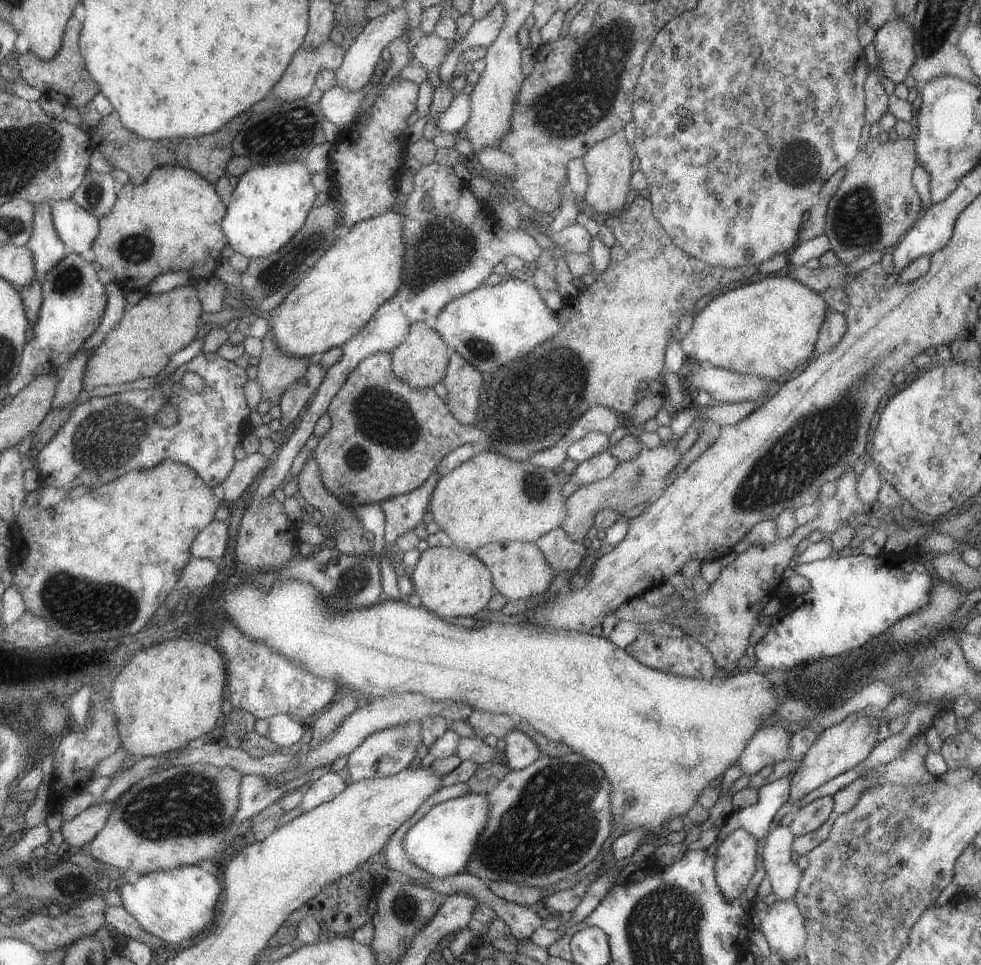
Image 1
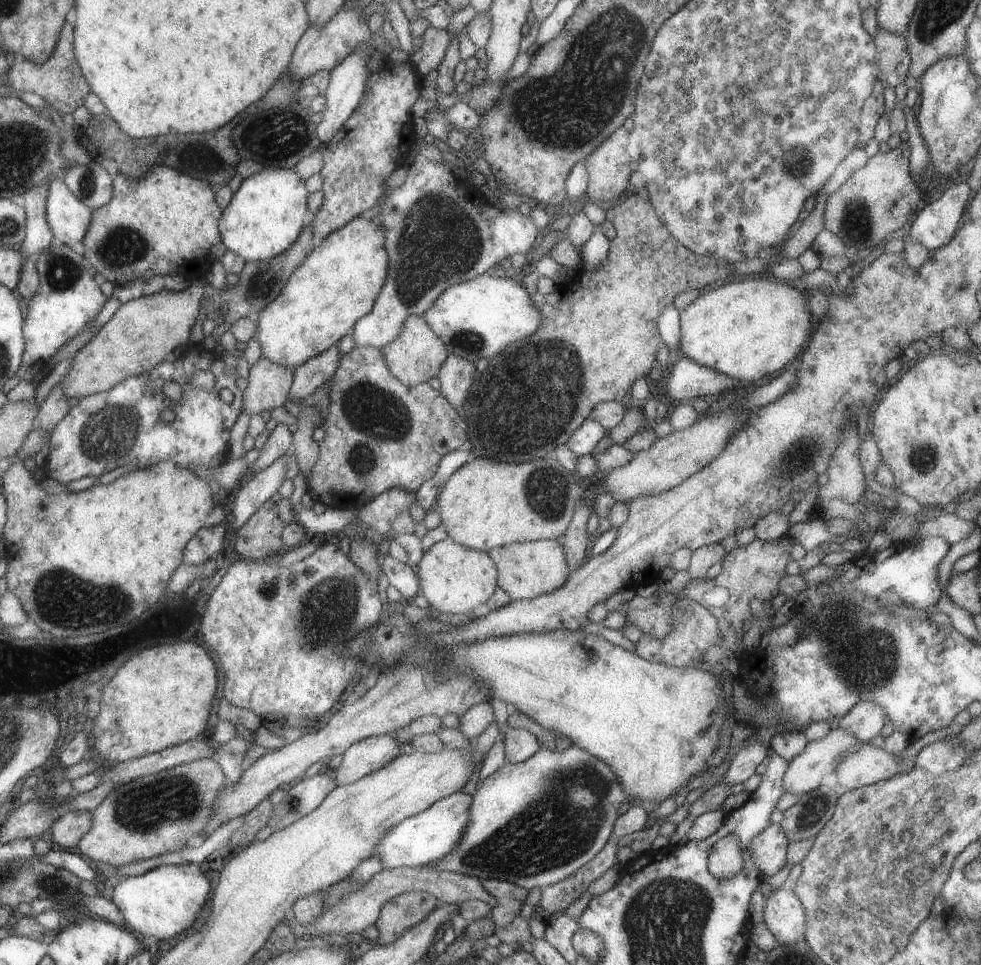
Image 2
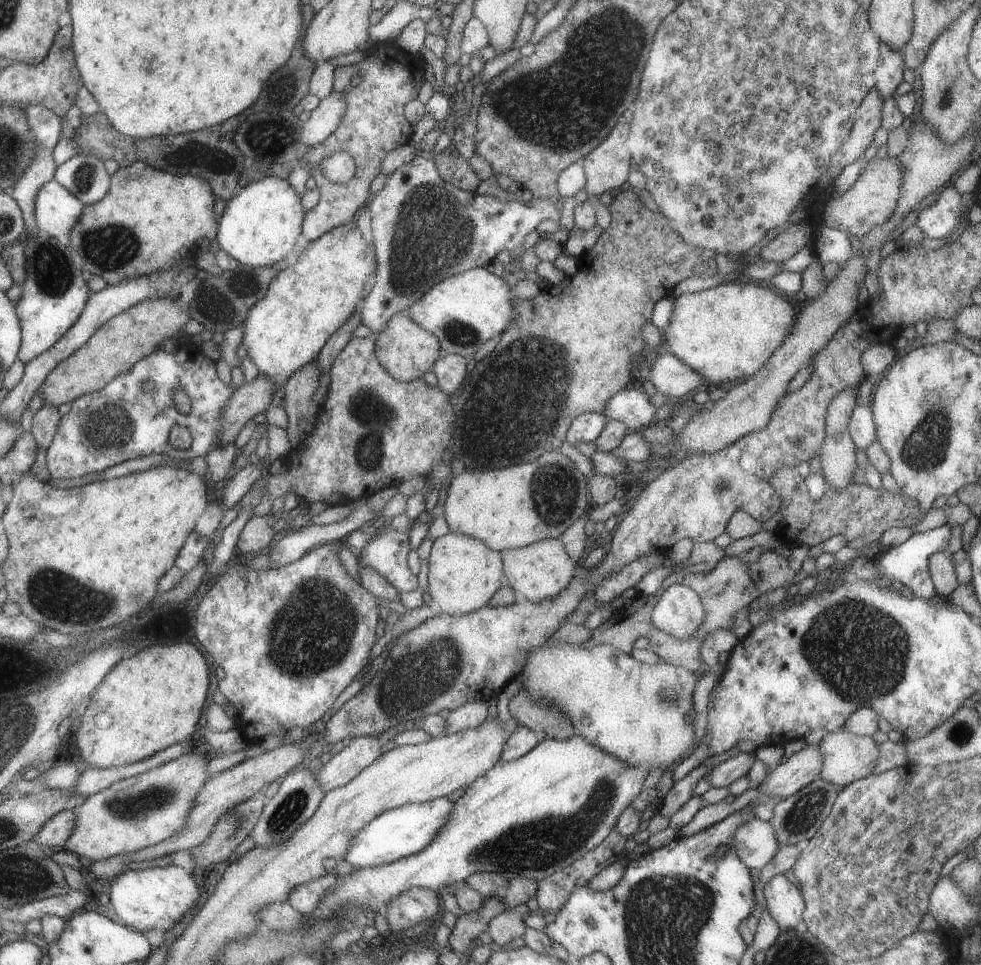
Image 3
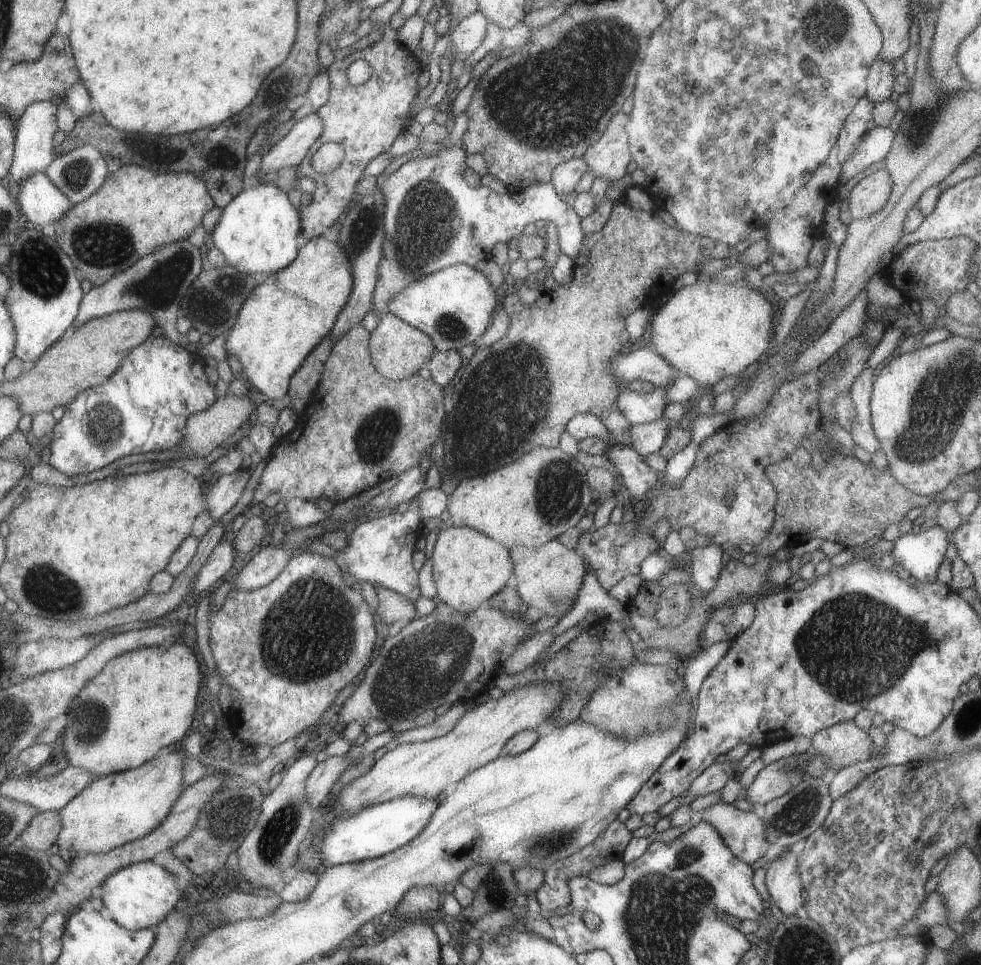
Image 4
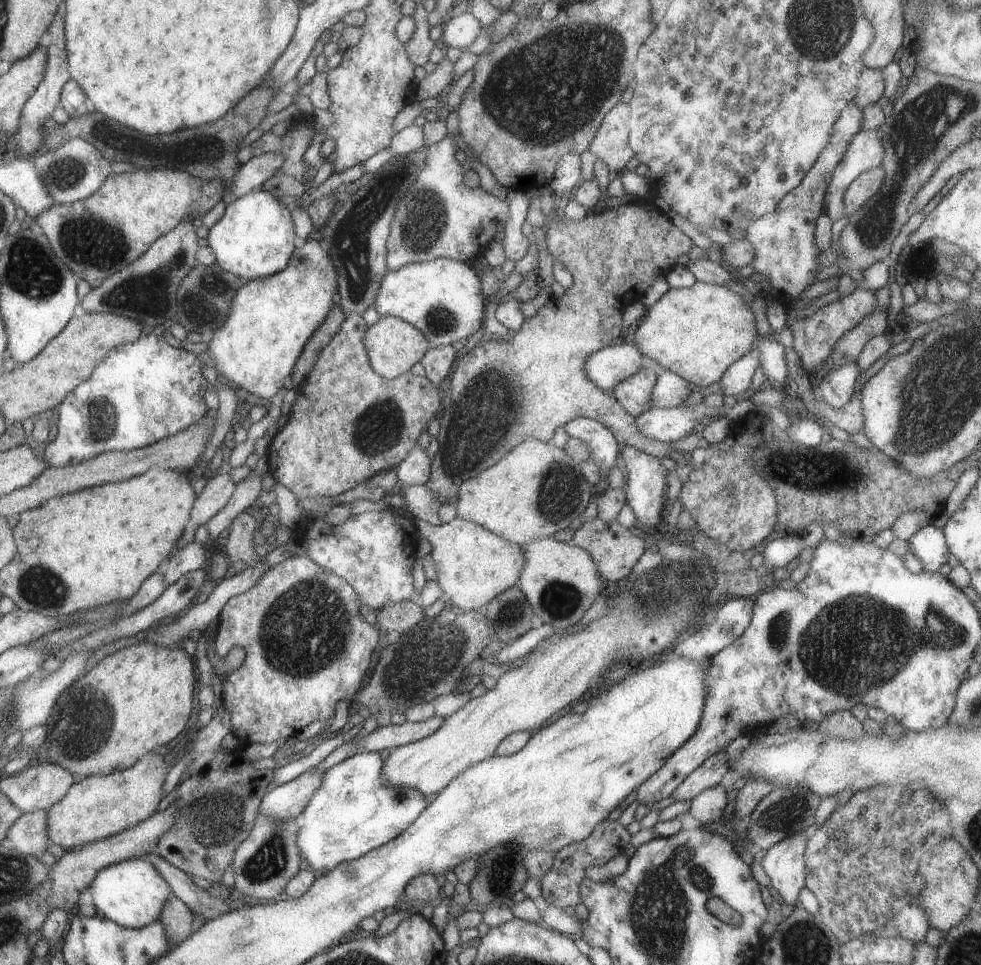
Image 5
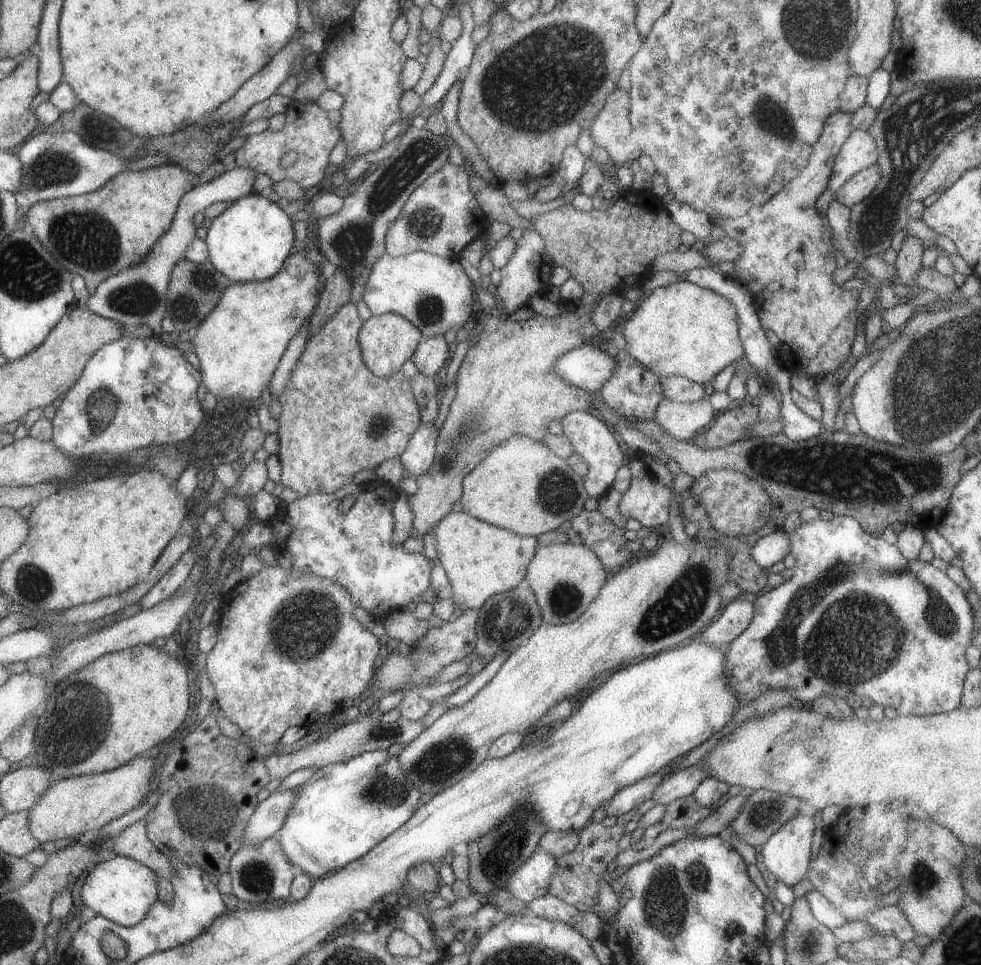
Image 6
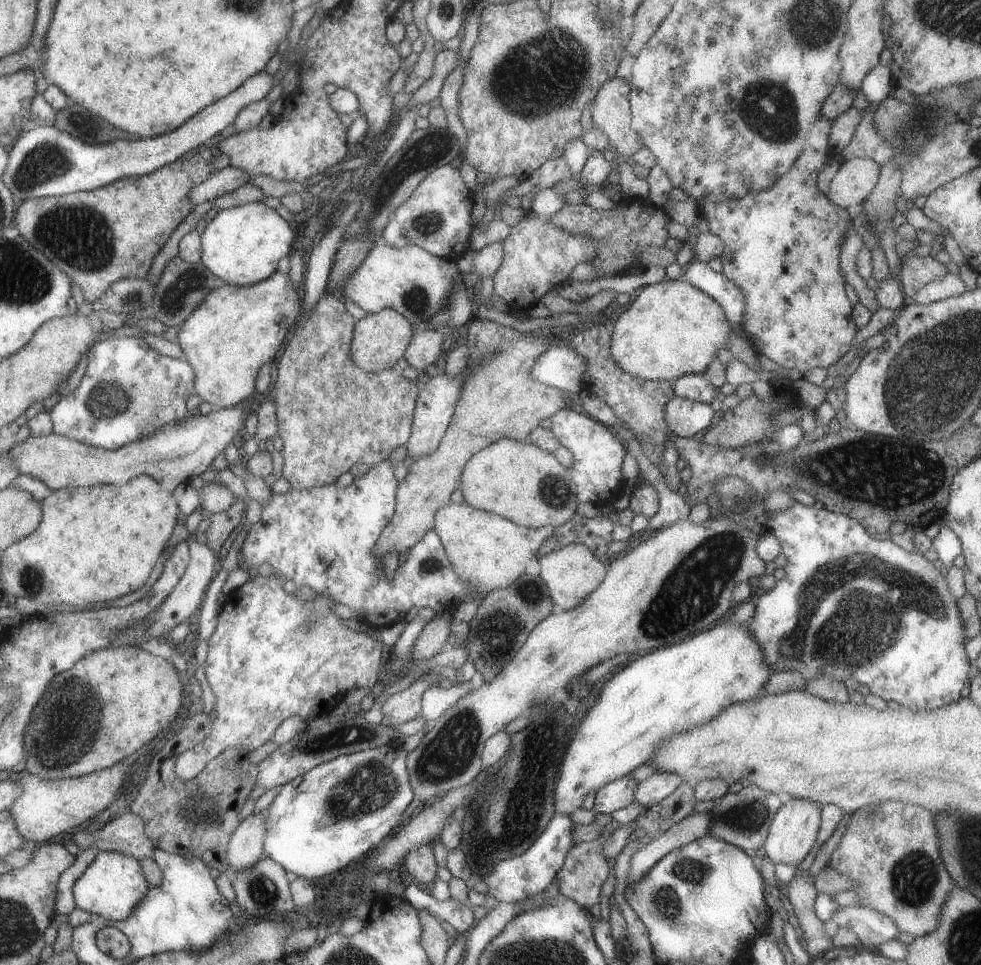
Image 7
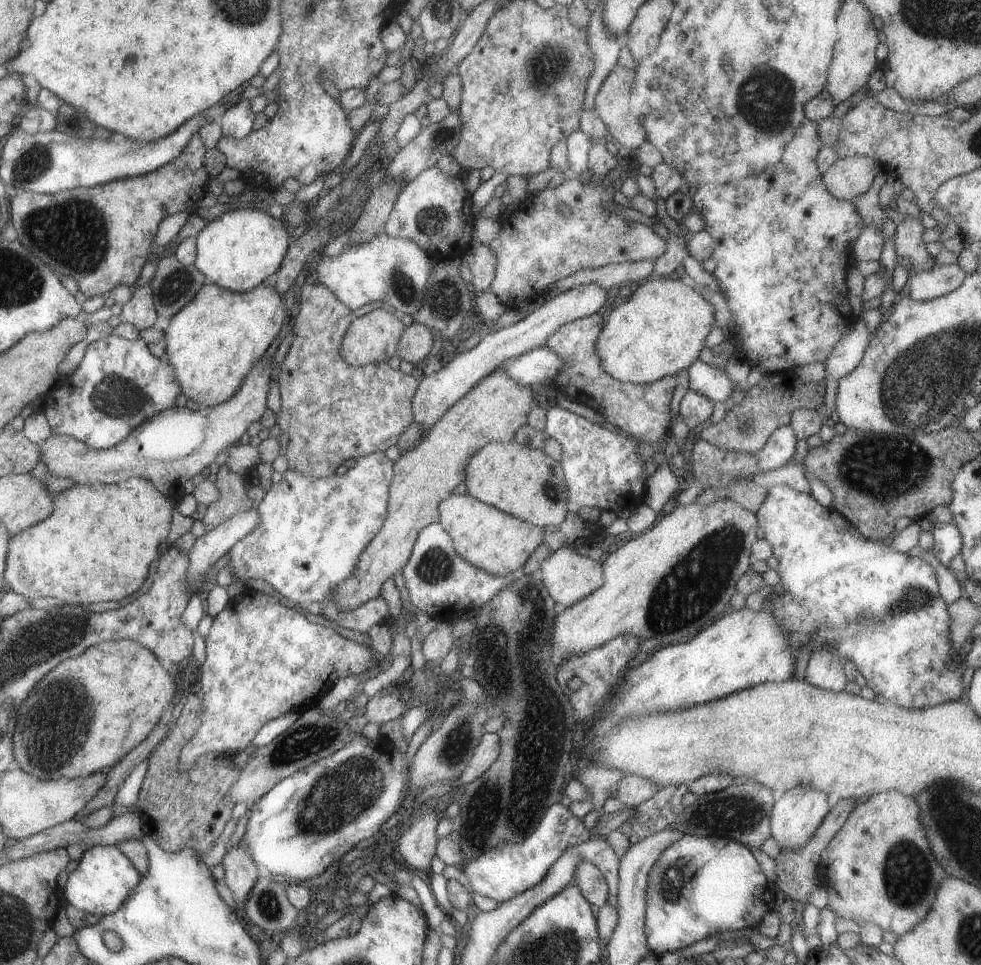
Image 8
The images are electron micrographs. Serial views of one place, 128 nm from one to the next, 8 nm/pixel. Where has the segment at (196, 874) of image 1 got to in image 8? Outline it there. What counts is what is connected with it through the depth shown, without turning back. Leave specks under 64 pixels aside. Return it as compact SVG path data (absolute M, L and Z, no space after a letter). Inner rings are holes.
M93 846L93 848L89 848L87 852L83 850L81 858L63 874L60 893L61 897L71 906L77 908L77 910L102 917L117 912L119 904L121 904L125 898L127 898L127 894L139 884L139 880L141 880L141 875L135 870L135 867L131 864L127 856L121 854L117 847Z

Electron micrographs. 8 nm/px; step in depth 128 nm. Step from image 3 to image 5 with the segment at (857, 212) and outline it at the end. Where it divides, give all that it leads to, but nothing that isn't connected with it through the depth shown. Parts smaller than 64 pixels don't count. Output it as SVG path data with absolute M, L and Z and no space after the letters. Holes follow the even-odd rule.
M879 166L859 173L847 186L842 201L848 212L861 208L871 196L875 196L883 184L884 170Z

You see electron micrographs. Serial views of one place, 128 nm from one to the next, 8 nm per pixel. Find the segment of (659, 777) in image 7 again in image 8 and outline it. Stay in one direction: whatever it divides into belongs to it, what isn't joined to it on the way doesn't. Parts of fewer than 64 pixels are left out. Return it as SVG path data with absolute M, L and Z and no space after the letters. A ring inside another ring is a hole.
M625 775L614 785L614 788L617 800L629 809L639 806L645 800L649 800L660 789L651 780L635 775Z

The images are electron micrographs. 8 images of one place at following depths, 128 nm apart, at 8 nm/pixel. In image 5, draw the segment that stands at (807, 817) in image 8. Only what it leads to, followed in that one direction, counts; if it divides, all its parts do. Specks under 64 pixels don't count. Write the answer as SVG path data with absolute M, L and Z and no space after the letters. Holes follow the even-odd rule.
M797 832L777 842L765 852L760 865L769 878L770 886L781 896L784 904L798 905L797 894L804 887L805 842L810 832Z

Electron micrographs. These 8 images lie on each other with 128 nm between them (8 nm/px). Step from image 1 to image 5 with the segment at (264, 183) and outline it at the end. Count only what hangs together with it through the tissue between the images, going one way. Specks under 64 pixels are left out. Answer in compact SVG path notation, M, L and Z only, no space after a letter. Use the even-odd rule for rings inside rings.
M261 188L226 201L223 215L206 236L219 268L247 281L281 272L297 246L289 207Z

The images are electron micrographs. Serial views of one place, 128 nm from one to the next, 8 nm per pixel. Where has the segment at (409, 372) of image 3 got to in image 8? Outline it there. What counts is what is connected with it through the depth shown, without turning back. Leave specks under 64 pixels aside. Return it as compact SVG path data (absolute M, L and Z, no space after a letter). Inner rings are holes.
M384 308L372 310L357 318L353 317L347 330L345 330L345 334L343 334L339 354L352 367L387 361L389 358L396 356L399 338L403 334L403 330L405 328L401 321Z

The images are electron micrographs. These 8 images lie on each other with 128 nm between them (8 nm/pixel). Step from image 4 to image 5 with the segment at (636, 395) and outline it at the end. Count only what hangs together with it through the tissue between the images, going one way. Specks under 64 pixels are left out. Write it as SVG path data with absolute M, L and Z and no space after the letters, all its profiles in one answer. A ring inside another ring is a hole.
M664 370L656 378L649 394L650 408L680 407L691 393L689 384L674 372Z

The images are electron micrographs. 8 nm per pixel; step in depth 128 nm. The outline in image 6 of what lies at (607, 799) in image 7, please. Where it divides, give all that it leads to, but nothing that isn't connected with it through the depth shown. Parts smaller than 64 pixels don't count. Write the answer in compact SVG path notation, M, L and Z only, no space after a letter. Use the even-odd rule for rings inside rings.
M673 762L665 764L661 770L657 770L651 776L642 778L639 782L635 784L629 784L629 786L623 786L621 790L617 790L613 794L613 798L609 798L605 804L603 804L603 809L610 816L619 816L625 812L629 812L632 808L637 808L639 804L645 802L651 798L651 792L669 776L669 774L675 774L677 770L681 770Z

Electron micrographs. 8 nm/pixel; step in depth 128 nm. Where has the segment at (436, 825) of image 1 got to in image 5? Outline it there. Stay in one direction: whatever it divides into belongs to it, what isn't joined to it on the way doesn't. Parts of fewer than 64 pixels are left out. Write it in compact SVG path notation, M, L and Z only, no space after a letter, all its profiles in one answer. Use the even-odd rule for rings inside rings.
M375 751L357 753L343 762L330 766L323 772L321 786L313 792L309 804L298 817L297 847L304 866L317 875L333 870L337 864L350 861L375 848L385 846L389 840L397 838L409 824L427 808L424 794L409 786L385 786L381 782L381 756Z

